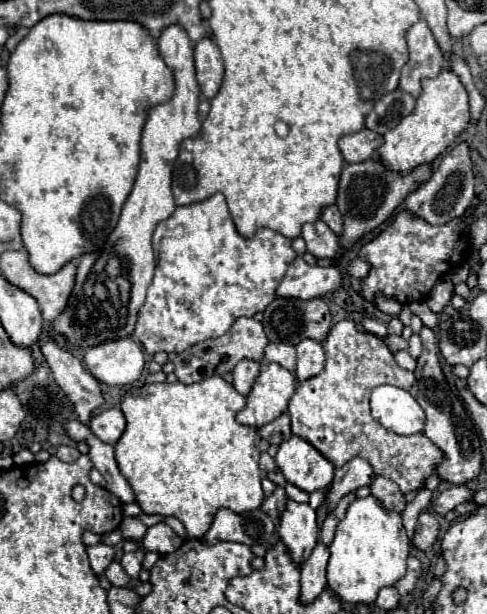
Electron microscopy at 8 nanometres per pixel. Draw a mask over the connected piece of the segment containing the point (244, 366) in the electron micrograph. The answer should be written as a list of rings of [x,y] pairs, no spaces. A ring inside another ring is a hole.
[[[240,360],[236,364],[236,368],[232,370],[232,374],[234,374],[234,382],[232,384],[236,386],[236,390],[242,396],[246,396],[250,392],[258,372],[260,372],[260,362],[256,362],[256,360]]]

